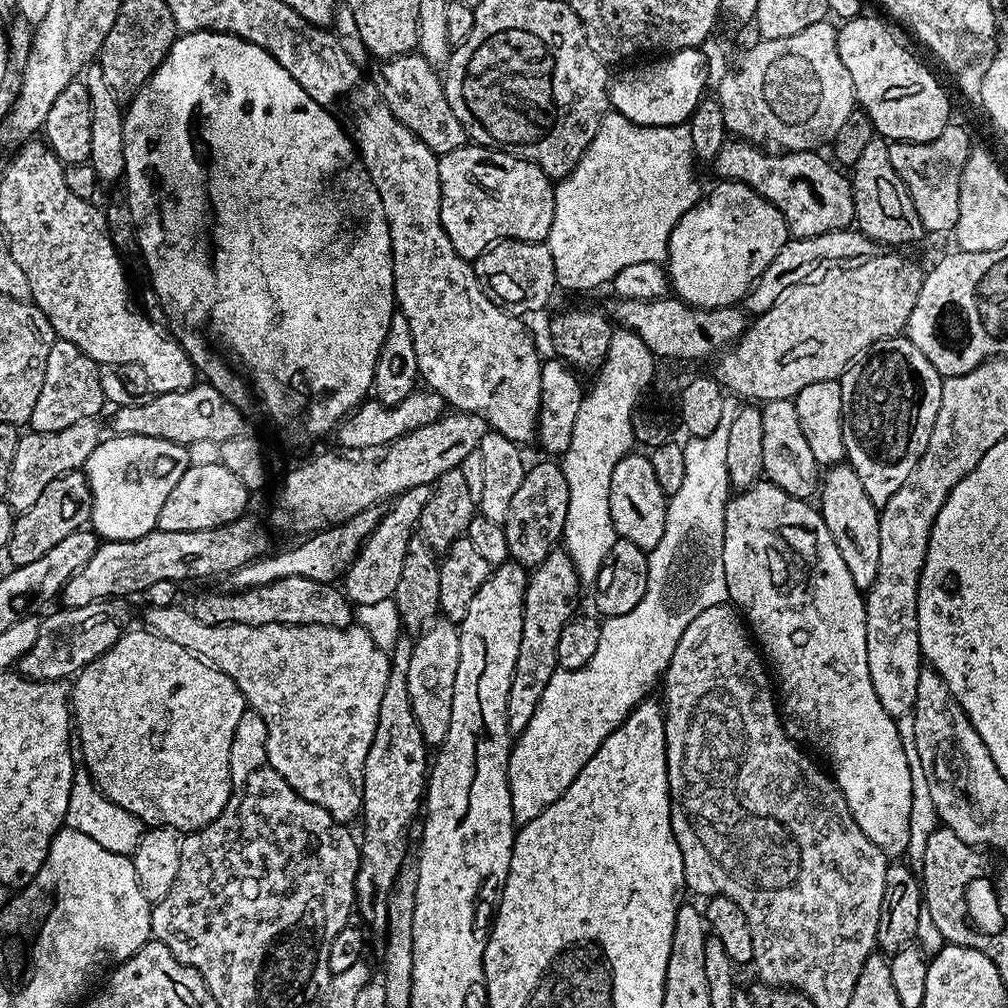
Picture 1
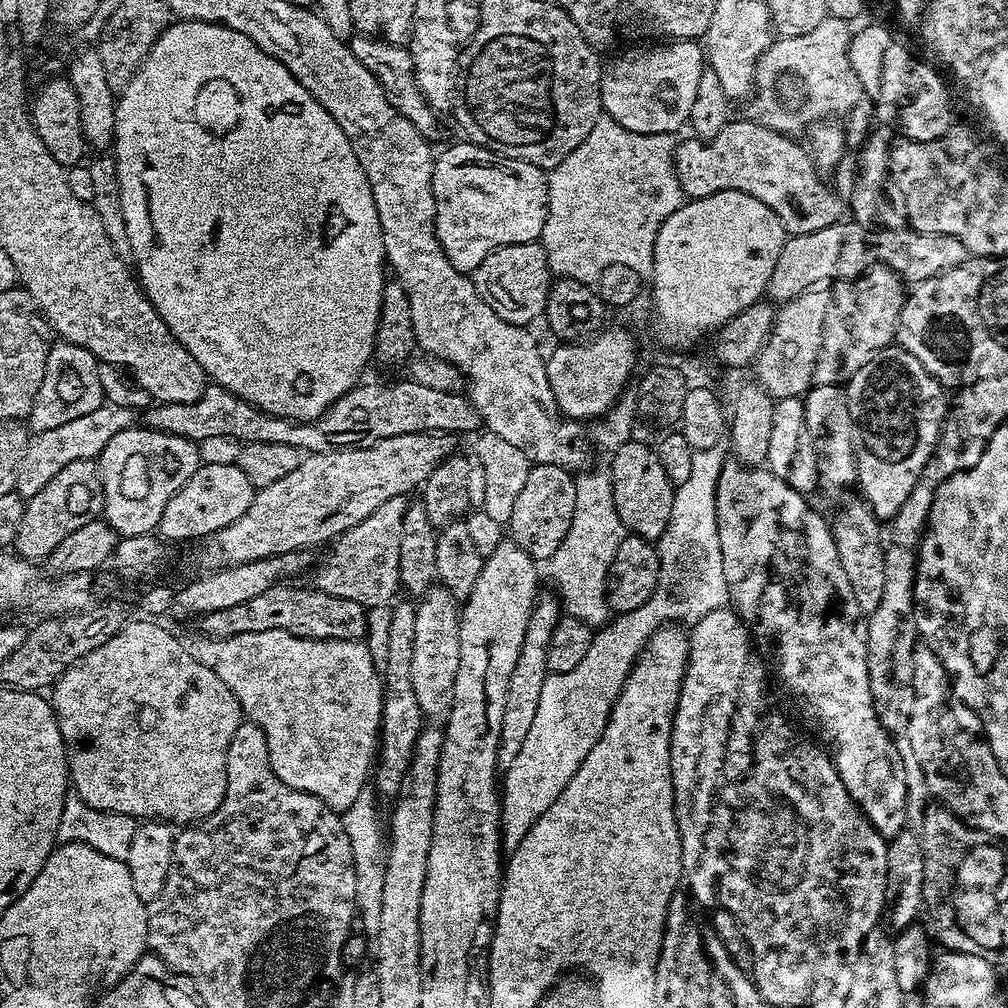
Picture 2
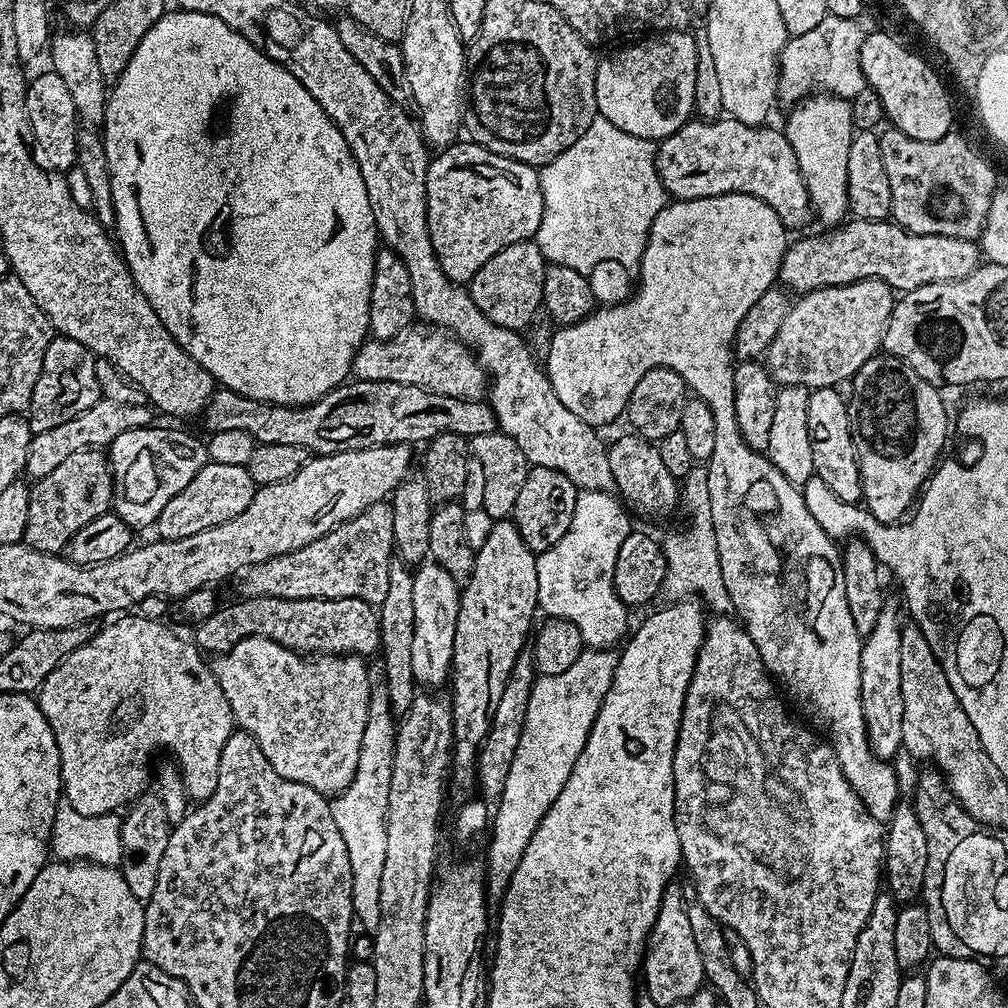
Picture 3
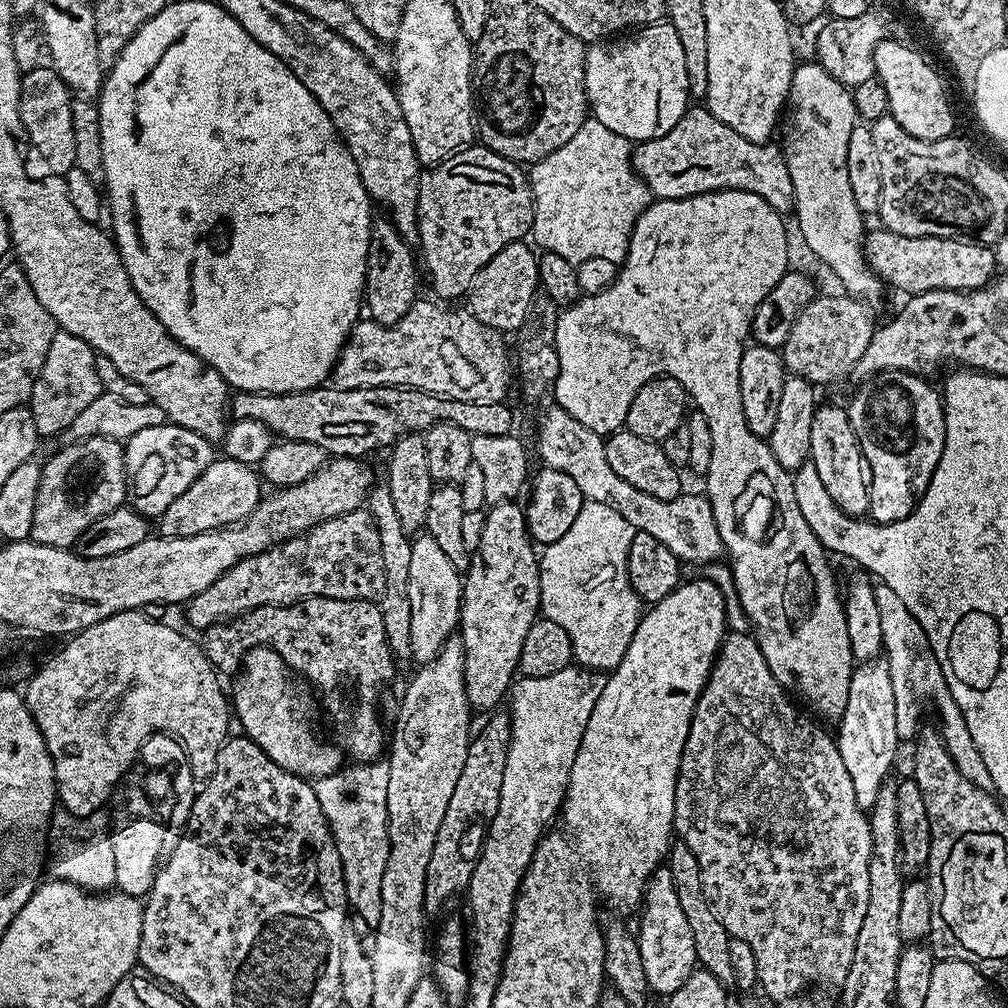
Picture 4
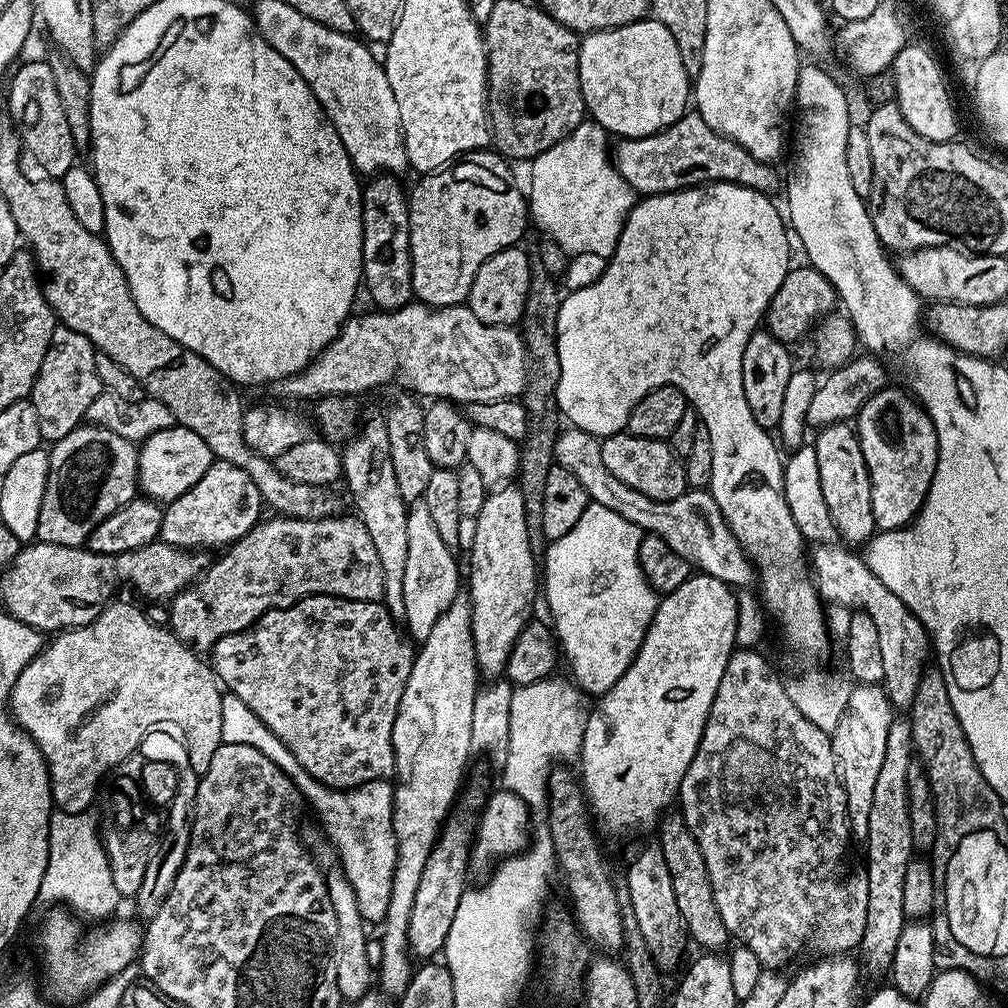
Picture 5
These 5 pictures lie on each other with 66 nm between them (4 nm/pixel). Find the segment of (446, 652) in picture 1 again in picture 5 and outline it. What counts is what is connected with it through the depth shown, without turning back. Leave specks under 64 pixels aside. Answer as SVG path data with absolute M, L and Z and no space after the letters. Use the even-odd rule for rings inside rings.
M423 502L408 504L406 535L410 543L406 549L406 574L402 574L402 600L406 602L403 623L413 641L422 642L434 630L438 618L450 607L462 592L462 572L456 565L453 549L442 542L434 517L426 510Z

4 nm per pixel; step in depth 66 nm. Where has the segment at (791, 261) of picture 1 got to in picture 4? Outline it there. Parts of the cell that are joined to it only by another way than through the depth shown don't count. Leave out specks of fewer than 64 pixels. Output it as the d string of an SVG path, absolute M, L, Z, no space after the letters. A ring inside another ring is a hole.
M876 226L864 237L864 258L869 268L888 284L908 296L917 296L930 290L954 290L955 292L972 292L976 288L985 288L997 275L996 253L987 243L977 242L972 238L954 236L903 236L894 234L889 228Z

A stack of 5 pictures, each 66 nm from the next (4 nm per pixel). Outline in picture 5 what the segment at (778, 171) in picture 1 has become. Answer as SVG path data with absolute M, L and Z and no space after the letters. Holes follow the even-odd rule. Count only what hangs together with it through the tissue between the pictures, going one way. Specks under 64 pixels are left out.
M691 115L674 121L669 128L653 136L636 134L633 140L624 140L617 148L615 145L616 168L637 194L657 196L659 192L678 192L681 188L695 188L713 182L740 184L755 192L772 194L776 188L776 172L769 161L754 158L754 154L738 146L738 142L706 126L700 115Z

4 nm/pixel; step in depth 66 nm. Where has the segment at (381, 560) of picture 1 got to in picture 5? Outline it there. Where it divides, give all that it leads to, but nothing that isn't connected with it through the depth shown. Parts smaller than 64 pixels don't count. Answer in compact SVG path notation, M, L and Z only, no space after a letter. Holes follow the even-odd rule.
M337 514L328 516L324 520L296 520L293 516L273 515L273 520L267 518L261 519L255 524L250 531L231 545L217 560L213 559L208 567L200 573L200 578L188 588L183 588L177 596L172 597L170 607L168 609L168 624L170 631L187 644L189 648L197 653L207 653L216 644L217 640L221 640L226 634L234 634L241 632L256 623L256 620L262 614L266 614L272 608L288 608L292 604L296 604L304 596L341 596L347 600L374 600L383 601L384 598L384 575L382 574L382 562L378 562L378 554L374 550L374 542L370 542L370 534L366 530L366 526L355 515L344 516Z

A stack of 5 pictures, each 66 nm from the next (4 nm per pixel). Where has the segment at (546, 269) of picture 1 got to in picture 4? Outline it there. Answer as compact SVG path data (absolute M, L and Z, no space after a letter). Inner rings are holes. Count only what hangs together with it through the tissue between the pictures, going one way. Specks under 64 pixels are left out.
M527 243L508 244L478 274L474 274L472 284L466 293L467 311L478 322L482 322L489 330L497 333L515 333L522 326L522 318L526 318L526 310L530 310L530 302L538 294L540 275L538 274L538 256L527 248Z

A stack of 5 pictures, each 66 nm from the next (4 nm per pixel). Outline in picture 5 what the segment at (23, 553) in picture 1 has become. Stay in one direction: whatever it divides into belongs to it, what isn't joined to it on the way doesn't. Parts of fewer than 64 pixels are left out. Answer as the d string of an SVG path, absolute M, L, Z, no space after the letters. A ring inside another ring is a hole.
M87 422L70 430L66 438L55 441L48 453L48 481L46 494L42 494L42 510L38 510L36 540L42 544L81 547L98 522L137 499L139 457L133 441Z

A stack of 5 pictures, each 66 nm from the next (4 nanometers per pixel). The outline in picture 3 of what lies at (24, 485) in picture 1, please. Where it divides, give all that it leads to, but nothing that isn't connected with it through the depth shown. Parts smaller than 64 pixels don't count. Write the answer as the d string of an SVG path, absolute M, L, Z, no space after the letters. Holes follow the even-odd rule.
M102 398L98 402L94 402L94 406L90 406L90 410L82 410L82 414L78 414L78 418L70 418L70 422L62 422L62 426L53 426L50 430L35 433L30 442L30 454L26 454L24 471L29 477L32 475L33 481L41 480L46 474L52 473L61 462L66 462L66 458L70 458L70 454L78 454L82 450L91 448L107 449L114 442L114 438L118 438L118 434L126 434L126 430L149 427L153 423L152 415L154 415L153 409L148 404L114 402Z

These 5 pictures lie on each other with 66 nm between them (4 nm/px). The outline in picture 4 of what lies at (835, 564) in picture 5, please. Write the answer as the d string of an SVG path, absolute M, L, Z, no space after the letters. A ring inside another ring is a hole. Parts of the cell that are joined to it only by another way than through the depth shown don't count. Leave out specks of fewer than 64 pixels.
M889 588L879 589L878 606L882 614L883 655L890 666L890 682L894 685L894 722L898 722L901 741L915 741L916 733L922 727L920 719L924 716L924 707L933 704L940 715L940 736L946 750L950 750L950 758L954 758L954 766L958 766L960 773L970 782L987 789L992 783L990 770L986 770L986 762L982 762L982 754L978 754L978 746L974 746L974 738L970 738L970 726L966 726L966 718L962 718L962 710L950 694L950 686L930 646L930 638L926 638L926 630L922 630L918 618L906 610L902 598Z

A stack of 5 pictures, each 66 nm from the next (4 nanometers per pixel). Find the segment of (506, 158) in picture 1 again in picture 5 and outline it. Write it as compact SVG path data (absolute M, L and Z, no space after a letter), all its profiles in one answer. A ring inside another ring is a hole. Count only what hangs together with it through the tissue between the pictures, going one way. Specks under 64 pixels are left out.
M492 150L465 152L463 156L441 168L440 171L421 175L417 179L420 181L410 188L408 221L410 222L410 258L412 259L412 295L419 303L426 304L430 308L454 308L463 305L468 299L468 291L474 282L474 274L478 274L478 266L482 266L482 262L486 262L486 258L498 254L498 250L511 248L526 236L528 224L530 228L530 205L526 199L525 189L516 185L516 176L512 173L511 166L513 167L503 155Z

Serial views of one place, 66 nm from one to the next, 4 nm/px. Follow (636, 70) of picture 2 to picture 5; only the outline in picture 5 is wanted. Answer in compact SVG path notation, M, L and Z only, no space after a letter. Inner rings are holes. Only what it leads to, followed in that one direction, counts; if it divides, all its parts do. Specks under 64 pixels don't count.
M655 18L587 33L580 42L578 74L587 115L609 134L620 132L623 128L647 129L644 127L656 120L656 99L659 96L684 96L690 92L690 77L686 74L686 66L682 66L682 54L678 54L674 37Z

